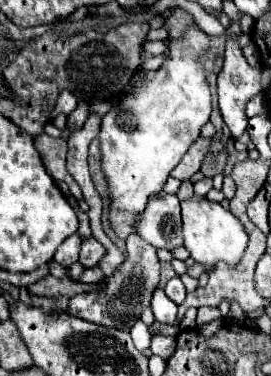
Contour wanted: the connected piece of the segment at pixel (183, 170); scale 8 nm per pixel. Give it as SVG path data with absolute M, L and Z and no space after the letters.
M199 138L191 144L191 148L187 150L187 154L183 156L183 160L173 168L171 176L179 178L179 180L189 180L195 172L199 172L201 168L201 162L205 160L207 152L211 150L211 144L213 144L215 138Z

